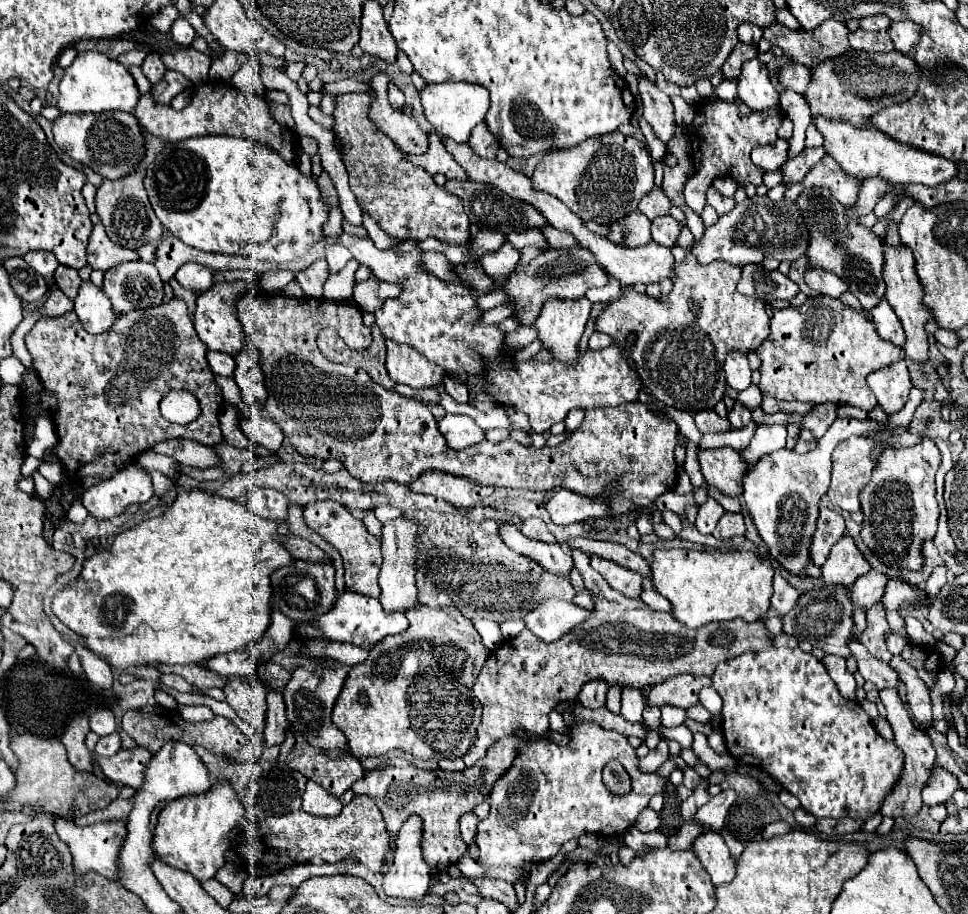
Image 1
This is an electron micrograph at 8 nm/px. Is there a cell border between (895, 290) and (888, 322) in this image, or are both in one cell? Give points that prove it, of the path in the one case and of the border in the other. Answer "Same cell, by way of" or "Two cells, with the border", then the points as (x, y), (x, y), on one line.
Two cells, with the border (884, 298), (892, 306), (894, 313), (896, 313), (898, 319), (902, 322), (902, 327), (906, 332), (905, 345), (902, 349)

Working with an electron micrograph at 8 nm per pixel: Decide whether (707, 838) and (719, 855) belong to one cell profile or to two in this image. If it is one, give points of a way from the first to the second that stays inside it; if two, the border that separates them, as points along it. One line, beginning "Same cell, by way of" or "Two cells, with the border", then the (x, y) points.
Same cell, by way of (715, 845)

